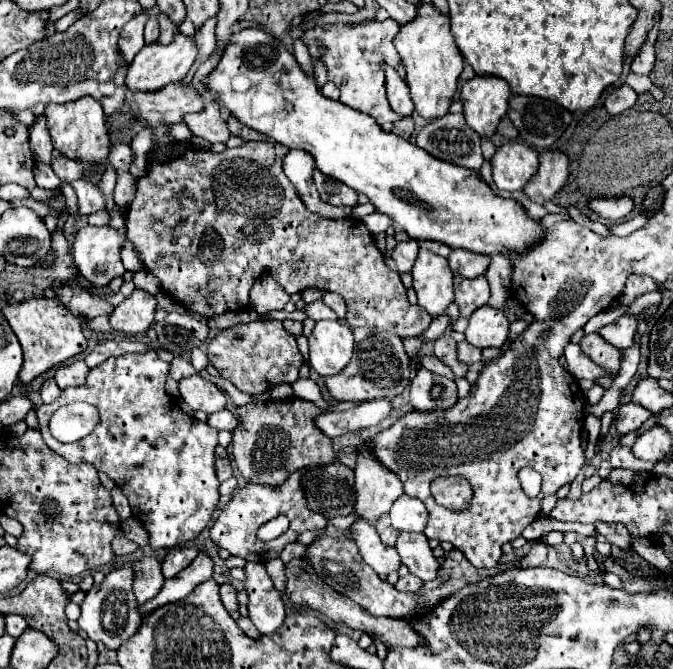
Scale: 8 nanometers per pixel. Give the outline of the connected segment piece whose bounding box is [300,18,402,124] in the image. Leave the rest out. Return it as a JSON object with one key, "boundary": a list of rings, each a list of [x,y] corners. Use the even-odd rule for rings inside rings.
{"boundary":[[[392,18],[378,22],[378,20],[364,20],[360,24],[328,24],[328,26],[314,26],[306,32],[300,34],[300,40],[308,46],[310,56],[316,60],[322,60],[322,64],[328,68],[328,80],[336,82],[340,88],[340,102],[370,114],[376,118],[378,124],[384,122],[398,122],[402,116],[398,116],[388,100],[386,100],[386,78],[384,78],[384,68],[390,64],[392,68],[400,66],[400,56],[394,48],[394,36],[398,34],[400,24]],[[318,46],[326,46],[326,52],[320,54]]]}

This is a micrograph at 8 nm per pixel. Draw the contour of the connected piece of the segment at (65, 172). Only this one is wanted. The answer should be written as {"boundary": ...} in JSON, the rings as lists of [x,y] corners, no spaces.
{"boundary":[[[66,156],[56,158],[52,162],[52,170],[66,184],[70,184],[70,182],[74,182],[74,180],[84,176],[84,164],[80,160],[66,160]]]}

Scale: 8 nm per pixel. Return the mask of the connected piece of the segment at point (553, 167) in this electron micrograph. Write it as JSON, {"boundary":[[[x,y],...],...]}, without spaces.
{"boundary":[[[544,150],[540,154],[540,168],[526,184],[524,192],[534,202],[550,200],[568,180],[570,160],[560,150]]]}

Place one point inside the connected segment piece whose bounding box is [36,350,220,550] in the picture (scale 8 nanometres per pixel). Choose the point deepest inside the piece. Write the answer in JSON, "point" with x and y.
{"point":[163,459]}

